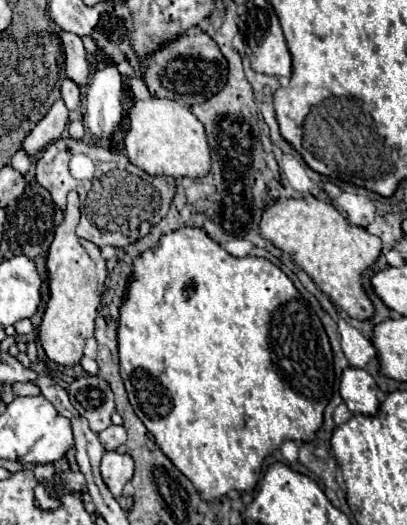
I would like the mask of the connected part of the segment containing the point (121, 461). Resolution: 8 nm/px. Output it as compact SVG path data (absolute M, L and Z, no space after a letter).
M108 451L108 453L104 453L104 457L100 461L102 479L116 499L120 499L124 485L132 477L132 471L134 471L134 463L132 463L132 457L126 453Z

